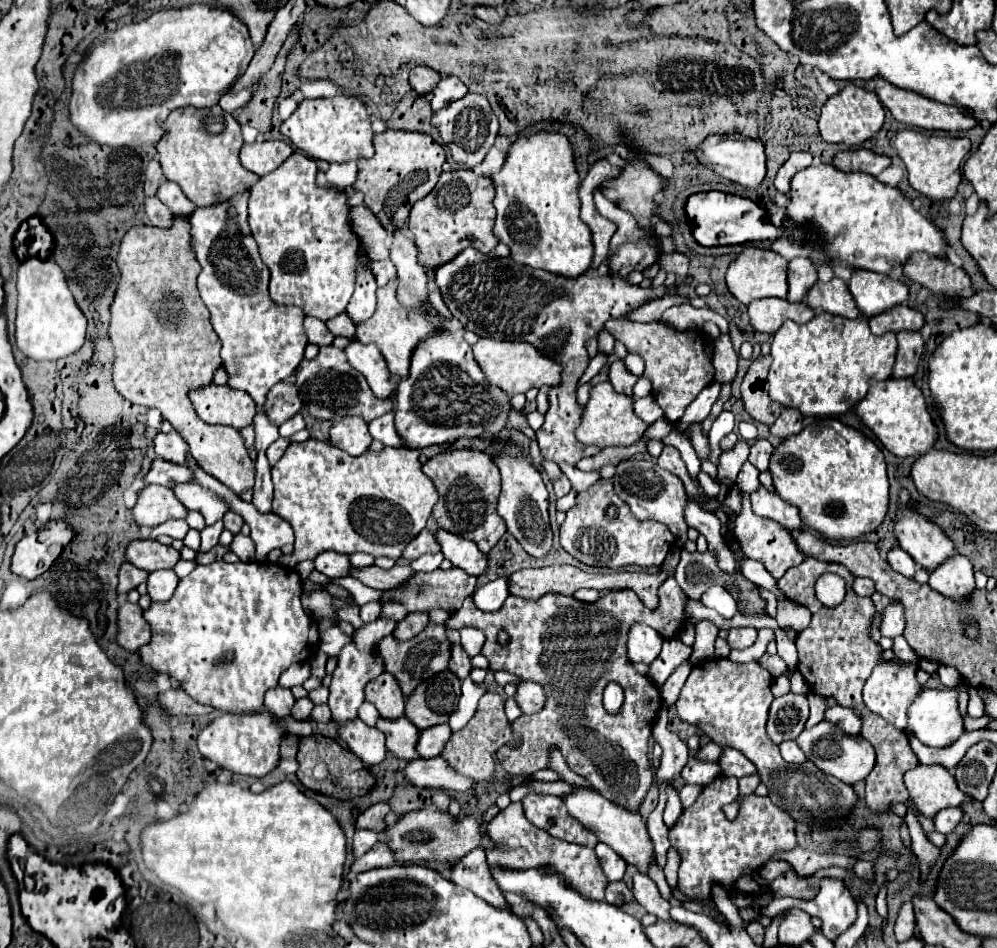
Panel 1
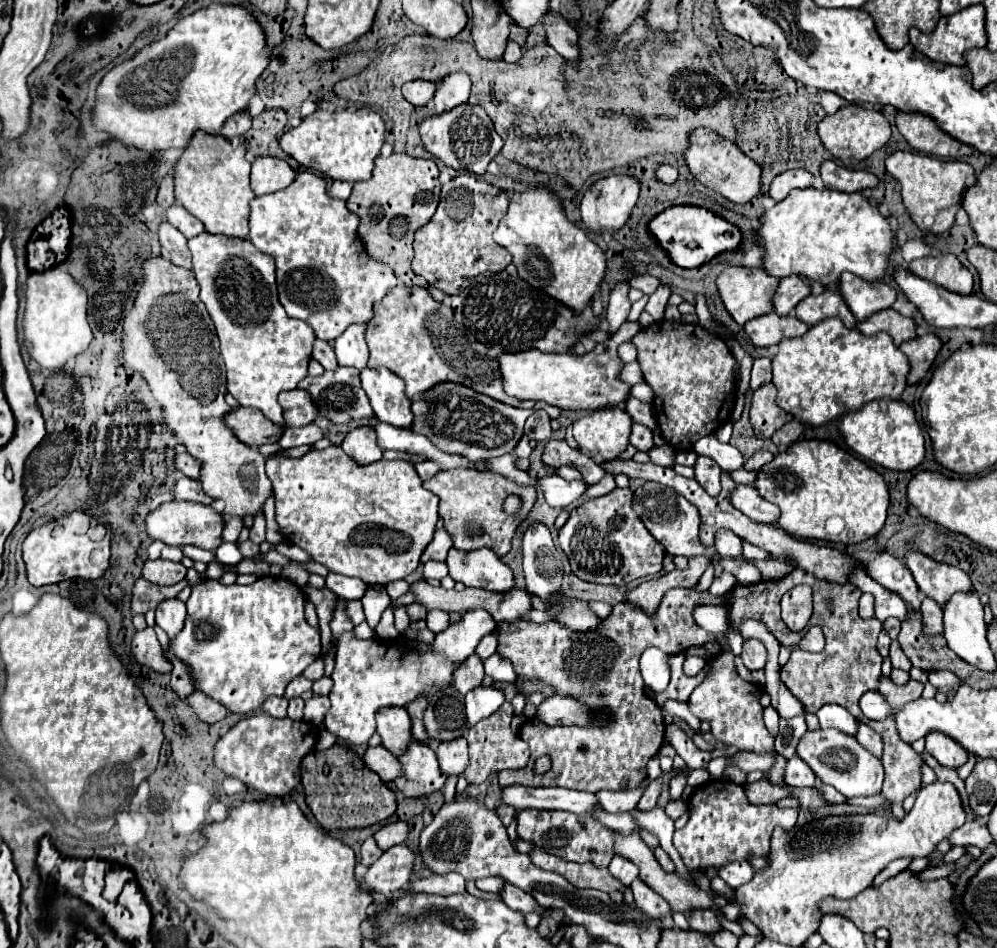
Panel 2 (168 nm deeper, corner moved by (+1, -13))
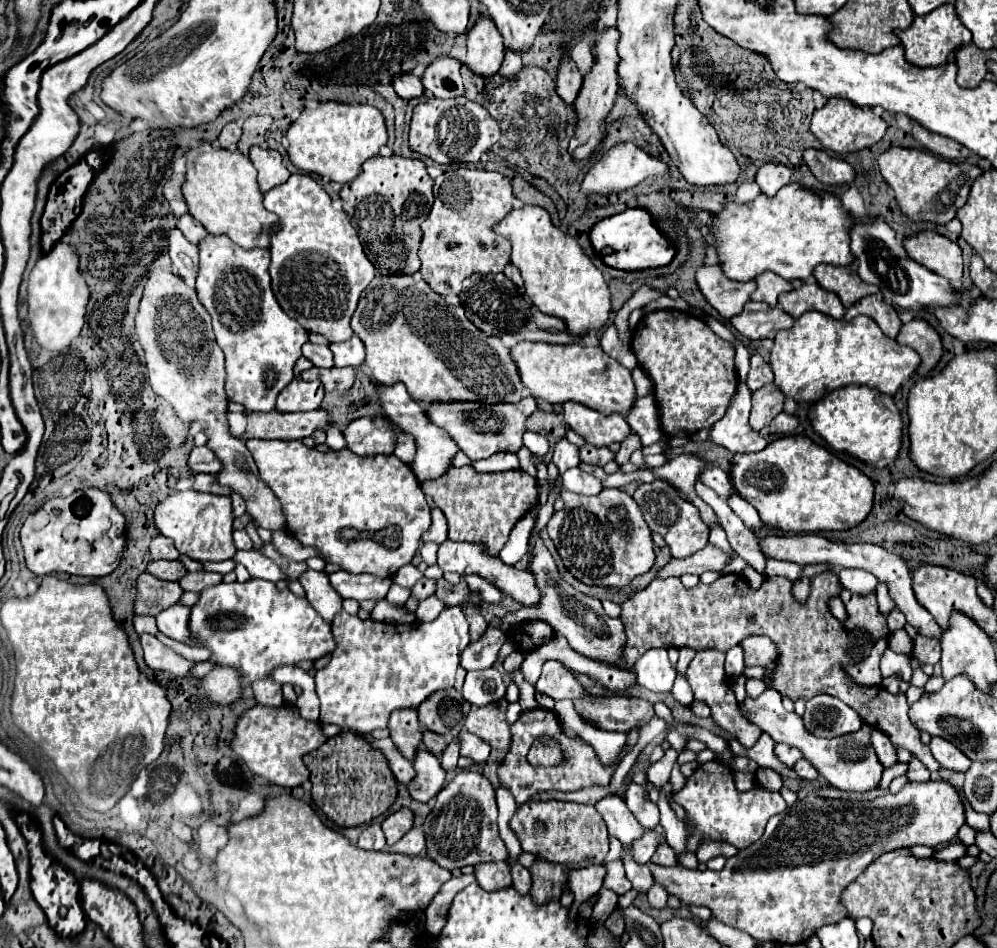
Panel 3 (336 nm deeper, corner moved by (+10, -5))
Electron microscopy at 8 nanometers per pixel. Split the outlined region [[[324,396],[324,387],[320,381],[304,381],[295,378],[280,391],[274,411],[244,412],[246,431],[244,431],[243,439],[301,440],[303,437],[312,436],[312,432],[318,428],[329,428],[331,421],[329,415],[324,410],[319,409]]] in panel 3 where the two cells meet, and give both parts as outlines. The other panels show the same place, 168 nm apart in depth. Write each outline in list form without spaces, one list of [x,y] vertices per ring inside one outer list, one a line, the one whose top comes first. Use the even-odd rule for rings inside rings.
[[[295,378],[280,391],[275,411],[281,413],[314,411],[320,408],[324,396],[324,387],[320,381]]]
[[[321,409],[308,412],[267,411],[244,412],[246,431],[243,439],[261,440],[301,440],[312,436],[314,430],[327,429],[331,419]]]

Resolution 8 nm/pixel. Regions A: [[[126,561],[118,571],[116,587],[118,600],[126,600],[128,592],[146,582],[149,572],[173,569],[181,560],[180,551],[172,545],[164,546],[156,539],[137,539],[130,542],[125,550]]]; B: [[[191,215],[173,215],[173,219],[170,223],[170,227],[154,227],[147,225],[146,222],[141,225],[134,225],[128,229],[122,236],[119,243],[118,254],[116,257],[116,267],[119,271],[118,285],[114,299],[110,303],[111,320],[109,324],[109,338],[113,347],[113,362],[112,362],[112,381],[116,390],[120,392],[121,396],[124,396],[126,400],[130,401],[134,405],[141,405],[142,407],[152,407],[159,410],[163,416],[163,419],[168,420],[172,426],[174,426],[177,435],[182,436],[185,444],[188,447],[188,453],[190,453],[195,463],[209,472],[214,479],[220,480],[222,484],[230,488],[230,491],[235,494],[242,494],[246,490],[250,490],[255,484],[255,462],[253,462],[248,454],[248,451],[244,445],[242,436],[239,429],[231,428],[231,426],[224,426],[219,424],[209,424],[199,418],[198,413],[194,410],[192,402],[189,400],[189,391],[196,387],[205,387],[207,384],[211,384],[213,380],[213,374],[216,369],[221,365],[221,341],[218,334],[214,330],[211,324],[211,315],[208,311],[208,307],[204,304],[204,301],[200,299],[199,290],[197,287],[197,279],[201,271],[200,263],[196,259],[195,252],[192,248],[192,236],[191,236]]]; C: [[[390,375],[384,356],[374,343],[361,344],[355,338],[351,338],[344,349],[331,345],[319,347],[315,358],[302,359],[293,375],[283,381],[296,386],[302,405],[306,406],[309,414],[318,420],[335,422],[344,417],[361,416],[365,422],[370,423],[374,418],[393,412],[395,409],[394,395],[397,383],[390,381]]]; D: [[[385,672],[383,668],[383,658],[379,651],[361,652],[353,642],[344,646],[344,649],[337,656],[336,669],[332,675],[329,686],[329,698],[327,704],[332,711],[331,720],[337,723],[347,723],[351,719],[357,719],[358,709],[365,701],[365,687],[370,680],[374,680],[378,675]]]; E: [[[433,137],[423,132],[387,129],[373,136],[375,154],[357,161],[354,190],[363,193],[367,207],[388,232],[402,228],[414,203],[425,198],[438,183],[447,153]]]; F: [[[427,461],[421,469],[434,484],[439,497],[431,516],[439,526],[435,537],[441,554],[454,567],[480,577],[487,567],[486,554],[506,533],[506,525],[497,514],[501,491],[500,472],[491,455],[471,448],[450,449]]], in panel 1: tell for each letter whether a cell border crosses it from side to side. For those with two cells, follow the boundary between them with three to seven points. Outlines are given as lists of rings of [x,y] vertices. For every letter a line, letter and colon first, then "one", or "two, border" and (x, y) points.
A: two, border (126, 561), (140, 569), (144, 569), (148, 573)
B: one
C: two, border (343, 349), (346, 360), (365, 377), (370, 390), (375, 395), (379, 398), (393, 396)
D: one
E: one
F: two, border (439, 528), (442, 527), (454, 534), (470, 539), (485, 554)

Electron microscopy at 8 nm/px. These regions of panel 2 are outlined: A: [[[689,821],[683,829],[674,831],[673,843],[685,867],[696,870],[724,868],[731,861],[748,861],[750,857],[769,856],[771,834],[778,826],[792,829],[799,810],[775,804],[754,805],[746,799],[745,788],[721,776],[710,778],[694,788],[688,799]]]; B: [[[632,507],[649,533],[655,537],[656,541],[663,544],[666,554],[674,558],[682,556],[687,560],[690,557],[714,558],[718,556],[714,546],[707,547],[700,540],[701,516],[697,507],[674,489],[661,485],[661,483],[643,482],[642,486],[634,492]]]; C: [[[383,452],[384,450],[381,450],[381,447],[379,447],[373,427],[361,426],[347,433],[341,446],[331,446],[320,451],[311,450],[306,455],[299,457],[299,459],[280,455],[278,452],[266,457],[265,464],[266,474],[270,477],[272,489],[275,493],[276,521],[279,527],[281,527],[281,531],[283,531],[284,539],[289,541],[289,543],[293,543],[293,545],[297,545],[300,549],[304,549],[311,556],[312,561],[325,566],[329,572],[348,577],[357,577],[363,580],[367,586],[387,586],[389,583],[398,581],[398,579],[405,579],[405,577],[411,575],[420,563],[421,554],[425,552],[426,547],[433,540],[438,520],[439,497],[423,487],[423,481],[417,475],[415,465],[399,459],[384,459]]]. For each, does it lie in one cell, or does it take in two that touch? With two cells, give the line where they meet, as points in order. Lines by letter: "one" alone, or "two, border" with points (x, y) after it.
A: one
B: one
C: two, border (340, 446), (359, 464), (367, 464), (380, 458), (383, 459)

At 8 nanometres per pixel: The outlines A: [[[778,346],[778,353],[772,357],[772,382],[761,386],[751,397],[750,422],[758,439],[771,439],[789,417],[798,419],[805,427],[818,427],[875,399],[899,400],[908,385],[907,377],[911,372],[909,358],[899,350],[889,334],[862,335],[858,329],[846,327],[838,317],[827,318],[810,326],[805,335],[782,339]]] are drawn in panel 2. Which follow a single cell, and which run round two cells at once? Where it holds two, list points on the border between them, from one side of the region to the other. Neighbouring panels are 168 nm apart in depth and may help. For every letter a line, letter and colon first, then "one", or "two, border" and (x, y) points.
A: two, border (772, 382), (777, 391), (775, 402), (789, 416)

